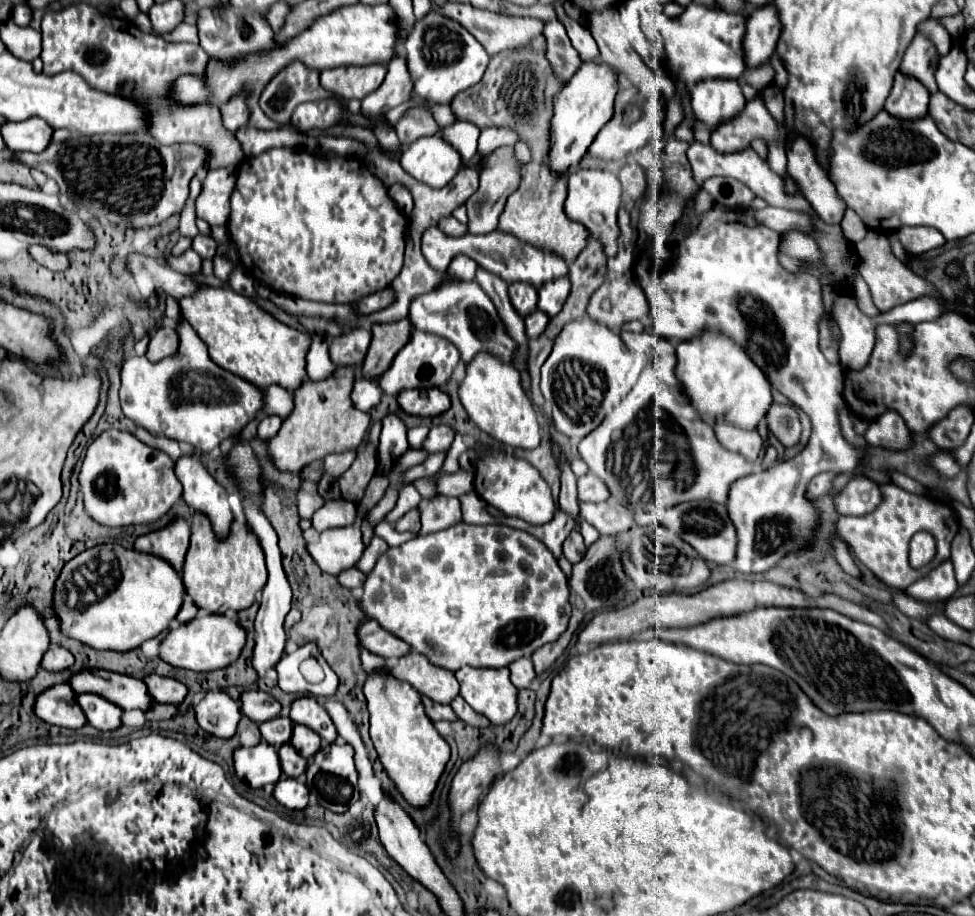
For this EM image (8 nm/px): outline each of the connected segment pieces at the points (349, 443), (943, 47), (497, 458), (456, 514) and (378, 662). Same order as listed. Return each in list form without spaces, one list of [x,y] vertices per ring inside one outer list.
[[[337,368],[333,378],[321,382],[305,378],[305,382],[293,392],[293,402],[295,402],[293,412],[281,424],[277,436],[267,442],[269,458],[279,472],[295,474],[305,464],[323,460],[331,452],[345,452],[359,448],[369,428],[369,414],[355,410],[351,404],[349,394],[353,380],[355,380],[353,368]]]
[[[929,18],[923,24],[919,24],[919,32],[927,32],[927,36],[931,36],[939,54],[945,56],[951,50],[951,34],[947,32],[947,28],[941,22]]]
[[[483,444],[479,446],[483,448],[483,456],[487,458],[483,458],[479,466],[475,466],[475,494],[497,508],[503,516],[521,518],[531,526],[543,526],[551,522],[557,506],[547,482],[539,476],[539,472],[529,462],[513,458],[507,450],[495,450]]]
[[[435,496],[431,500],[419,502],[419,514],[421,514],[421,534],[431,534],[449,528],[461,520],[461,502],[459,498]]]
[[[359,644],[359,646],[362,666],[366,673],[369,674],[376,669],[382,669],[385,672],[389,670],[384,658],[381,658],[380,656],[377,656],[376,654],[365,650],[365,648],[361,646],[361,644]]]

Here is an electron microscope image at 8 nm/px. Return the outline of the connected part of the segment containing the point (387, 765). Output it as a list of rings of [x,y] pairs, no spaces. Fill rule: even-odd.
[[[369,674],[363,688],[371,714],[371,740],[375,744],[379,762],[397,792],[413,808],[425,808],[437,788],[437,780],[449,760],[449,744],[439,736],[433,722],[425,716],[421,696],[409,684],[393,676]]]

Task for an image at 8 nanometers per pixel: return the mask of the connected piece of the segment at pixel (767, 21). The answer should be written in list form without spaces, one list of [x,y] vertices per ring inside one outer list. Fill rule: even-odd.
[[[765,4],[763,8],[755,8],[747,18],[747,36],[743,40],[745,62],[747,68],[755,68],[775,52],[775,44],[779,40],[781,24],[775,4]]]

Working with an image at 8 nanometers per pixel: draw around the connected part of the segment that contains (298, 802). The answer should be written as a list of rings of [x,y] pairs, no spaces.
[[[281,778],[275,784],[275,800],[289,808],[289,810],[303,810],[307,806],[307,786],[301,780],[291,780],[291,778]]]

